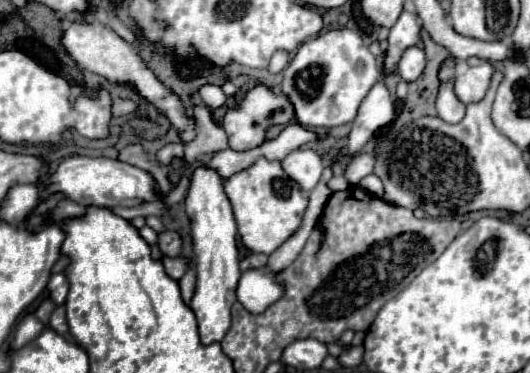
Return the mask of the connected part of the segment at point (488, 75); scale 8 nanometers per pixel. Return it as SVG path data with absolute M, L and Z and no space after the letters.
M480 62L478 66L468 66L456 76L456 96L464 104L480 102L490 88L490 80L494 76L494 66L490 62Z

